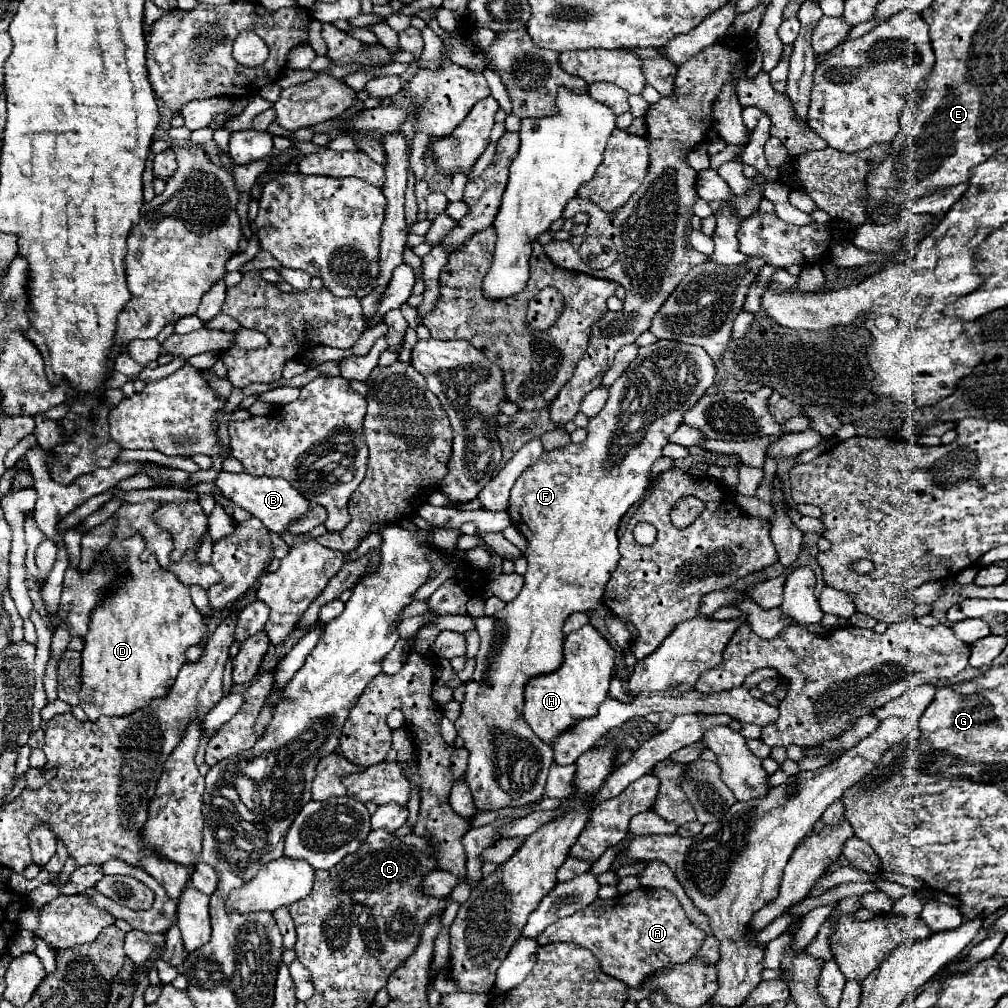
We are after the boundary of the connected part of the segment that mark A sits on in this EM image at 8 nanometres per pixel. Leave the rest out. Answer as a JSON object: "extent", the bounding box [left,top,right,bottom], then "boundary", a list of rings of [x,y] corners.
{"extent":[538,889,704,987],"boundary":[[[636,889],[624,897],[596,899],[588,907],[576,911],[550,925],[538,939],[538,945],[566,941],[590,949],[606,975],[638,987],[646,975],[670,963],[684,963],[700,949],[704,931],[696,929],[686,917],[676,895],[668,889]]]}

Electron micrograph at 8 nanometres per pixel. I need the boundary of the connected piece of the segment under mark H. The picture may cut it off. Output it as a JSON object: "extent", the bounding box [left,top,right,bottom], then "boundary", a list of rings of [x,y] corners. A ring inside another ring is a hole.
{"extent":[524,623,616,743],"boundary":[[[586,623],[582,629],[572,631],[564,639],[564,663],[560,669],[544,675],[532,677],[524,687],[524,717],[532,731],[550,743],[558,733],[566,731],[566,727],[574,725],[574,721],[584,717],[594,717],[598,713],[598,705],[606,699],[612,669],[616,661],[616,651],[612,645],[600,635],[600,631]]]}

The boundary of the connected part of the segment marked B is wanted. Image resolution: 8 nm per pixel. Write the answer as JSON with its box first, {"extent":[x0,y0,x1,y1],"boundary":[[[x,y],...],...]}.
{"extent":[214,471,308,535],"boundary":[[[220,471],[218,479],[214,483],[226,499],[230,499],[234,505],[246,509],[250,515],[258,517],[264,523],[264,527],[268,527],[270,531],[280,533],[280,535],[288,529],[288,523],[292,519],[298,519],[308,511],[308,501],[282,477]]]}

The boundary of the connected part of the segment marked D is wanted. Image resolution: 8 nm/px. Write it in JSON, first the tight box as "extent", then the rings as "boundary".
{"extent":[80,535,206,719],"boundary":[[[140,535],[128,537],[122,541],[126,557],[114,567],[116,577],[112,585],[106,587],[104,597],[100,597],[98,605],[90,613],[90,625],[84,639],[82,649],[82,687],[80,687],[80,707],[86,711],[90,719],[98,719],[102,715],[122,717],[148,705],[154,697],[162,697],[166,689],[174,683],[178,669],[186,663],[184,651],[190,645],[196,645],[206,635],[206,621],[202,613],[190,599],[190,589],[174,577],[174,573],[158,567],[158,561],[148,557],[142,561],[140,555],[146,549],[146,541]]]}

